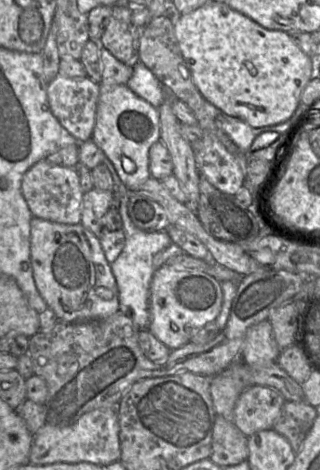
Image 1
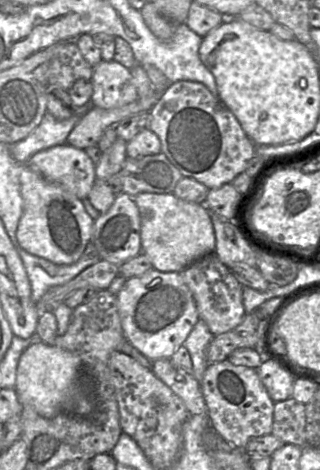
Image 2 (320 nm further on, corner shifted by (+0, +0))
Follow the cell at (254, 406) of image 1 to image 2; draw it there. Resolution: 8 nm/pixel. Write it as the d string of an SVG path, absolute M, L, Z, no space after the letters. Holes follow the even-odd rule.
M228 360L210 363L200 383L210 425L230 444L244 449L255 437L271 434L274 402L257 369L236 366Z

